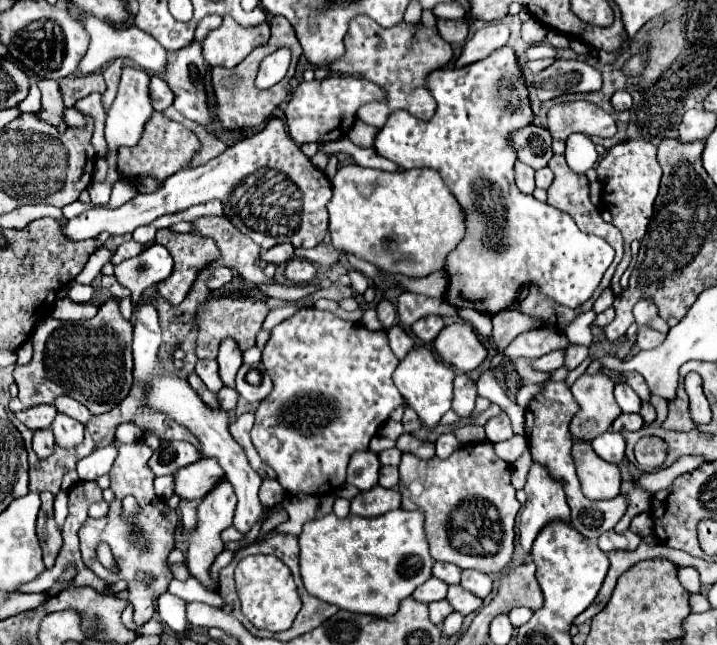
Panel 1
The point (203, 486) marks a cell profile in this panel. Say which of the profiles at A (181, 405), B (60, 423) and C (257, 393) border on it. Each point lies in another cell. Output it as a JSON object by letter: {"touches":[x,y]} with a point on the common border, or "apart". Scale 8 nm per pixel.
{"A":{"touches":[217,462]},"B":"apart","C":"apart"}

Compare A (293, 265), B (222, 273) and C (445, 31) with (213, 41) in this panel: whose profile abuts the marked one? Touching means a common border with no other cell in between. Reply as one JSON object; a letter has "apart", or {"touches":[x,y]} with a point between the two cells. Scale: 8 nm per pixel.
{"A":"apart","B":"apart","C":"apart"}

